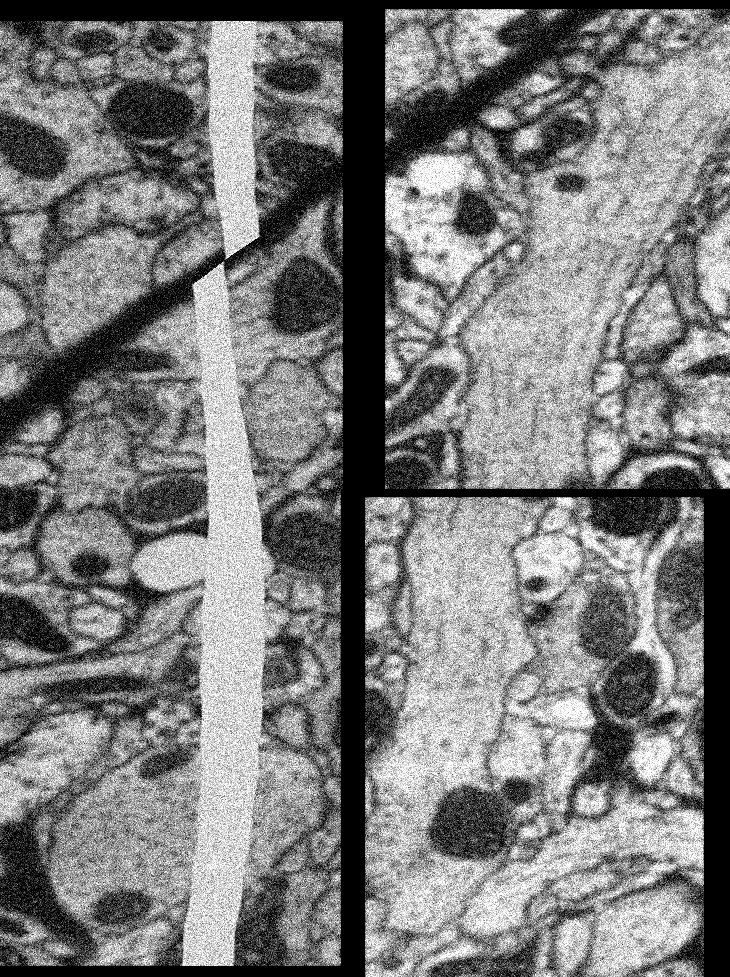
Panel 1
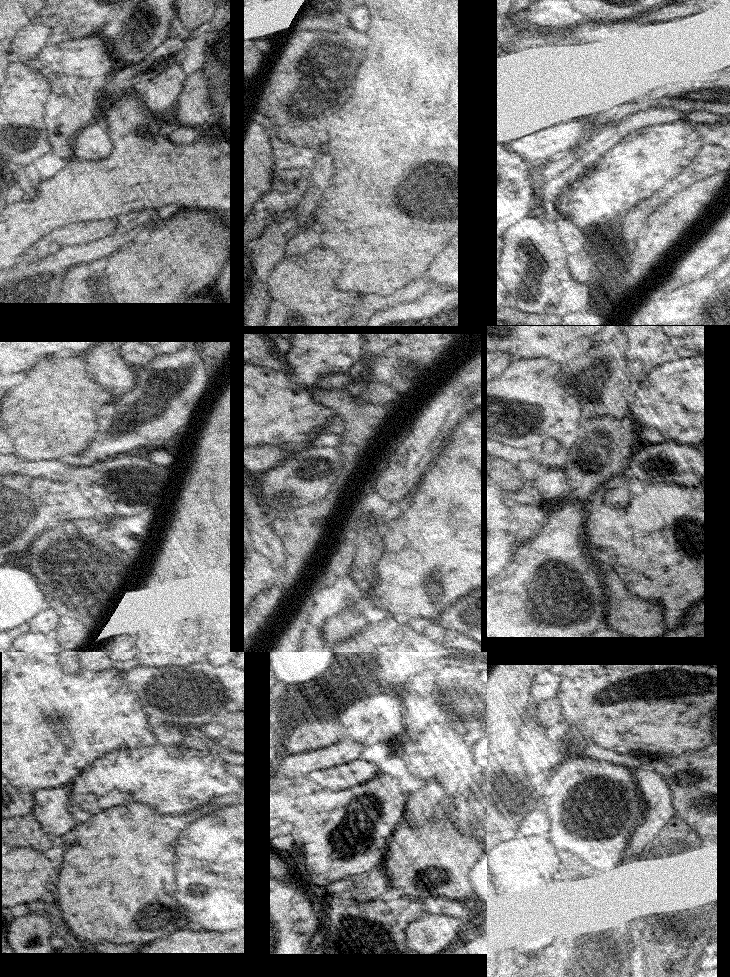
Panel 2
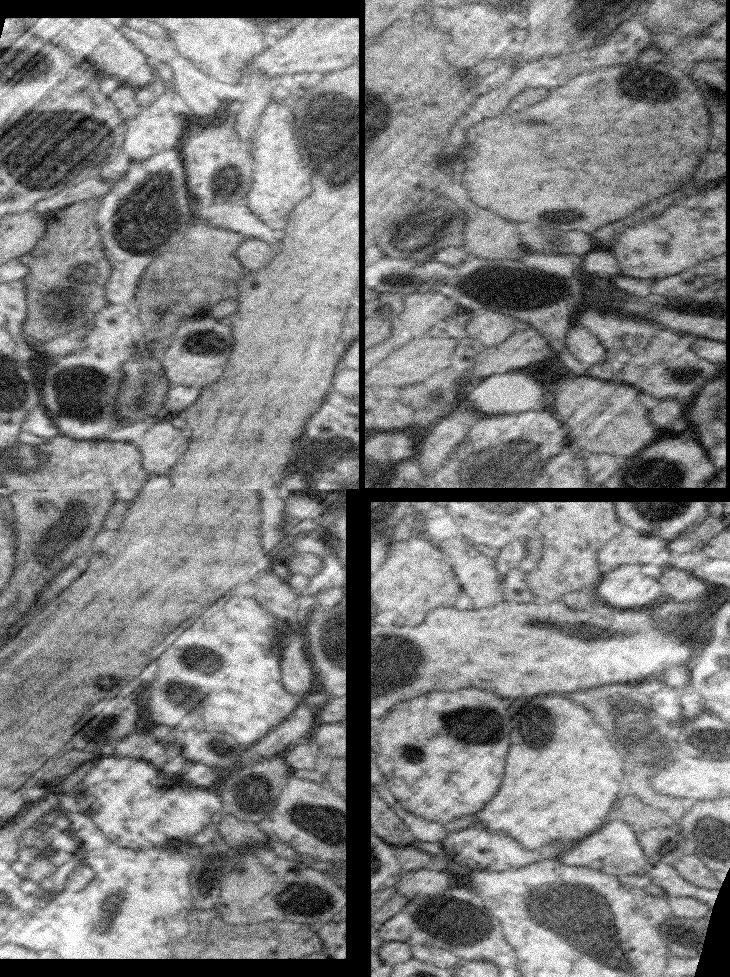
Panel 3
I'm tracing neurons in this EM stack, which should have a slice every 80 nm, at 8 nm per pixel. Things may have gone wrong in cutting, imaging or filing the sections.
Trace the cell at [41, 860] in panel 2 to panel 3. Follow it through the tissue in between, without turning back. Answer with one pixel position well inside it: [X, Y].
[700, 777]

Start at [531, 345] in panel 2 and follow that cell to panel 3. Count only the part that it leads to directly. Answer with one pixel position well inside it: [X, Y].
[261, 885]

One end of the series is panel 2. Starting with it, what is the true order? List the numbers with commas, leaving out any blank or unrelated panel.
2, 1, 3

